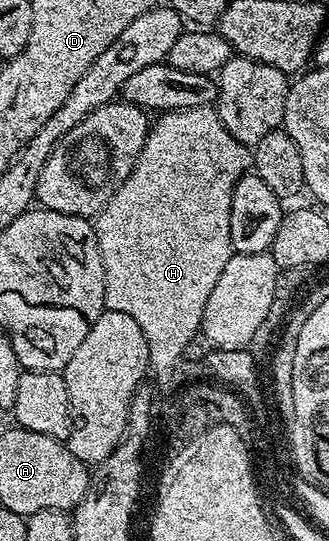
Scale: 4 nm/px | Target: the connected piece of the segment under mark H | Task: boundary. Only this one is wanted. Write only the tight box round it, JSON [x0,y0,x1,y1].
[93,107,251,384]

